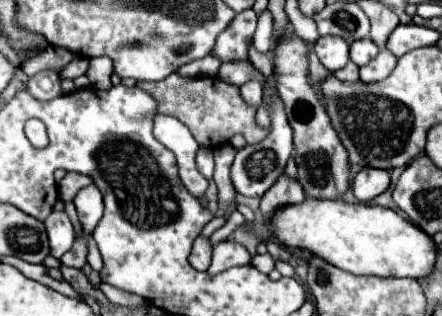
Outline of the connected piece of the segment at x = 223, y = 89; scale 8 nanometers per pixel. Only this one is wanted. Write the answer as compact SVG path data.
M172 73L170 77L158 81L158 83L136 83L140 89L146 89L146 93L152 93L152 97L158 103L158 113L172 115L178 121L182 121L192 137L198 141L198 145L214 149L218 145L228 143L234 135L244 135L244 139L254 145L262 141L268 131L258 129L254 125L254 115L256 109L248 107L242 97L238 87L224 83L222 79L214 77L182 77L180 73Z

